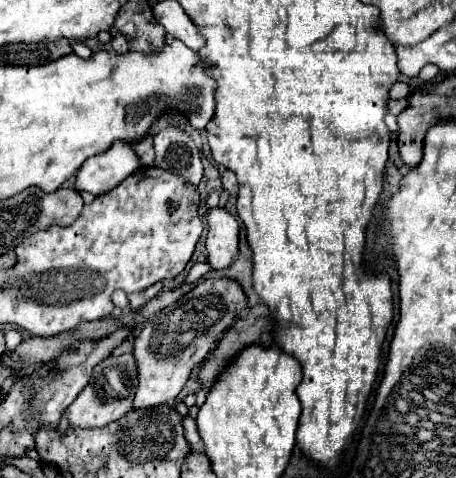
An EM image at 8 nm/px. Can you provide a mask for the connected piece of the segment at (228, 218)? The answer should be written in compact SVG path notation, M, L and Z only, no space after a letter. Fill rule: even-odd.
M214 207L206 211L208 221L208 265L212 269L226 269L234 261L238 253L238 221L222 207Z

